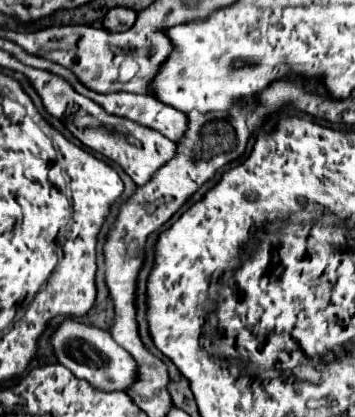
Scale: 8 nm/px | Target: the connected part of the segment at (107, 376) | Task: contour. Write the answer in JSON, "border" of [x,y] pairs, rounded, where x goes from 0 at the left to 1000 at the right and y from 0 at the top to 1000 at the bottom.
{"border":[[[186,763],[141,806],[141,825],[152,854],[175,878],[186,878],[208,902],[248,911],[259,926],[315,940],[315,935],[355,935],[383,906],[383,868],[349,835],[338,835],[299,791],[270,782],[248,782]]]}

